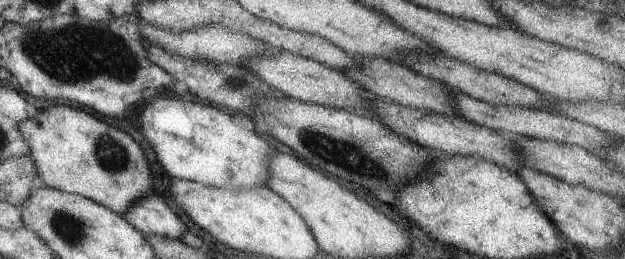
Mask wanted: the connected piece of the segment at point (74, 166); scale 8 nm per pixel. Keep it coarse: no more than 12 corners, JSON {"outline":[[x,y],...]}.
{"outline":[[74,106],[17,123],[38,183],[120,215],[152,194],[138,144]]}

